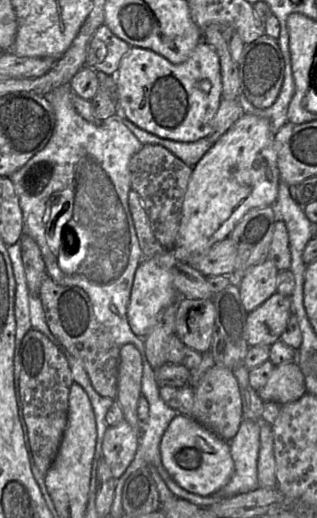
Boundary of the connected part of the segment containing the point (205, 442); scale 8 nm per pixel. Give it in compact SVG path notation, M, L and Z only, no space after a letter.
M177 413L165 431L161 443L164 468L183 489L200 496L212 496L230 481L235 467L229 443L204 428L193 417Z

